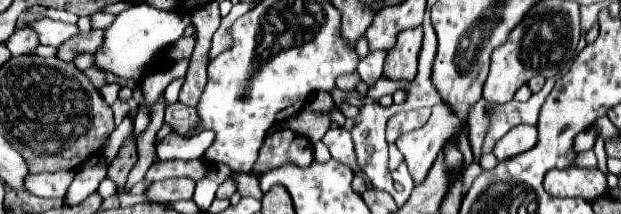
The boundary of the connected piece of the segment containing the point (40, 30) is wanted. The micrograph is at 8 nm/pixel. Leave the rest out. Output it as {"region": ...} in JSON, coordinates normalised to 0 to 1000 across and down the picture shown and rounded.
{"region":[[[84,89],[55,98],[55,107],[48,107],[48,126],[58,136],[68,210],[87,210],[87,220],[106,201],[113,173],[122,173],[129,154],[126,117],[106,117],[106,107],[84,98]]]}

